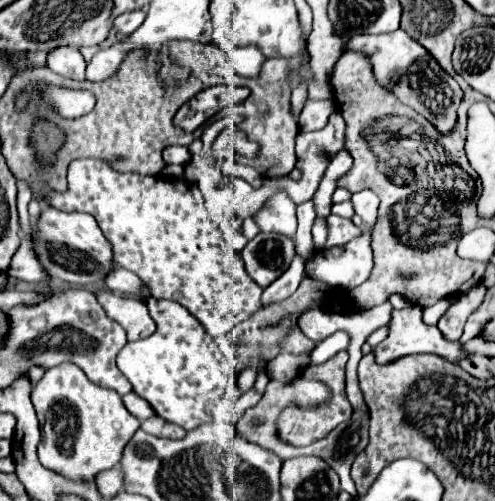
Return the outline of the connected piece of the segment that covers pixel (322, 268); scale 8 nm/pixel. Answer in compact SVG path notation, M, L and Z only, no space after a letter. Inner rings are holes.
M365 226L357 238L343 246L317 250L313 258L305 263L305 273L312 279L329 284L337 290L353 290L363 284L373 269L373 250L371 250L371 230Z

